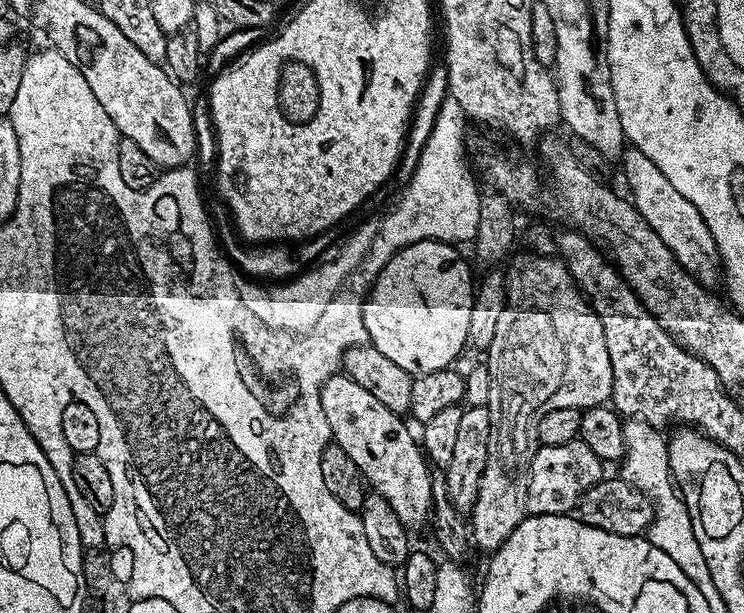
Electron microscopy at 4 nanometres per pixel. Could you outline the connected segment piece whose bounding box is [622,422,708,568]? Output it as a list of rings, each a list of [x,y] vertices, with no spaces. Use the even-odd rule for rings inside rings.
[[[628,422],[623,427],[623,479],[644,493],[650,501],[651,507],[655,509],[648,526],[646,539],[654,546],[658,546],[658,550],[664,550],[666,554],[670,554],[670,558],[674,558],[674,562],[678,562],[678,566],[700,564],[700,568],[708,568],[706,558],[702,558],[702,550],[698,550],[698,542],[694,538],[690,514],[676,491],[676,485],[672,482],[672,471],[668,465],[667,439],[657,429],[651,428],[643,422]]]

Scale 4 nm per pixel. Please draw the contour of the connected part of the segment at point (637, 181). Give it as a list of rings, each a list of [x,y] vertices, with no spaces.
[[[628,146],[625,147],[622,157],[624,163],[624,180],[628,183],[627,195],[632,201],[632,205],[650,222],[650,230],[666,242],[666,246],[678,258],[681,266],[691,274],[696,280],[705,286],[712,286],[716,276],[721,275],[722,265],[720,262],[720,251],[702,218],[698,214],[698,206],[694,202],[689,202],[679,190],[670,183],[670,178],[642,154],[642,150]]]

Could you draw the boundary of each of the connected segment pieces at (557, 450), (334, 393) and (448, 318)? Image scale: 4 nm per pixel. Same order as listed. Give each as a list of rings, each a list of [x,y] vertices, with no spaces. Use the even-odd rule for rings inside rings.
[[[577,438],[566,442],[562,446],[537,447],[528,479],[528,511],[533,516],[542,514],[558,514],[559,516],[571,513],[586,494],[605,475],[605,465],[586,446],[583,440]]]
[[[337,372],[324,380],[320,387],[322,412],[330,425],[333,443],[346,451],[350,462],[358,466],[367,487],[380,496],[398,514],[405,529],[420,528],[429,523],[432,511],[432,482],[430,465],[421,445],[404,425],[404,418],[387,409],[374,394],[368,393],[358,382]]]
[[[423,240],[417,244],[406,246],[394,258],[390,258],[388,264],[383,265],[379,270],[380,277],[376,280],[376,285],[372,288],[372,293],[367,293],[364,303],[364,318],[366,330],[368,331],[368,339],[373,348],[382,350],[382,354],[386,354],[386,358],[390,358],[390,362],[394,362],[397,366],[402,366],[402,370],[406,370],[414,378],[422,374],[430,374],[437,372],[443,368],[451,368],[457,362],[460,351],[466,348],[468,344],[468,331],[470,330],[470,310],[472,309],[472,298],[474,295],[474,276],[472,280],[472,272],[468,269],[466,261],[460,257],[461,249],[455,244],[443,244],[437,240]]]

